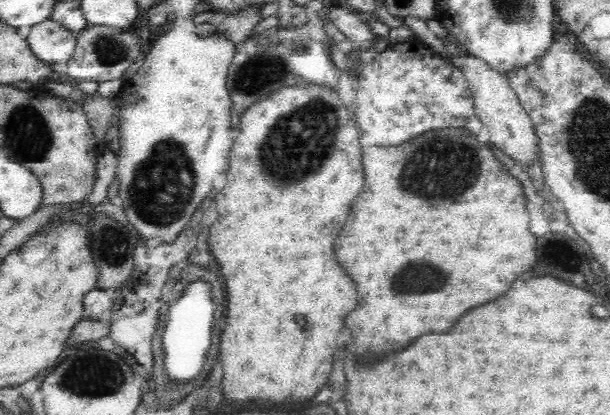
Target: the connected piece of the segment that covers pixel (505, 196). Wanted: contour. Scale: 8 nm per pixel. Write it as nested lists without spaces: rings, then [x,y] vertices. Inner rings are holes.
[[[444,128],[438,131],[424,132],[415,135],[414,138],[399,144],[398,146],[380,148],[362,148],[362,164],[366,182],[362,192],[352,202],[352,212],[342,228],[342,232],[334,240],[334,250],[340,268],[346,272],[346,276],[356,284],[358,288],[358,310],[354,310],[346,318],[346,328],[350,332],[350,338],[346,342],[348,354],[352,354],[352,360],[358,364],[374,364],[386,358],[388,354],[402,352],[408,348],[418,336],[432,334],[432,332],[448,332],[460,316],[464,316],[470,308],[486,304],[488,300],[498,298],[504,294],[512,282],[522,274],[528,272],[536,264],[536,240],[528,230],[528,209],[526,201],[522,199],[522,187],[513,176],[504,168],[501,162],[496,160],[486,143],[476,140],[473,134],[468,133],[466,128]],[[428,268],[438,270],[438,276],[432,278],[428,274]]]

